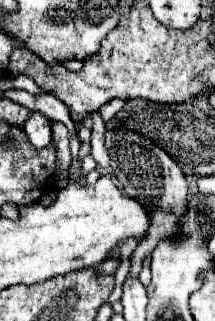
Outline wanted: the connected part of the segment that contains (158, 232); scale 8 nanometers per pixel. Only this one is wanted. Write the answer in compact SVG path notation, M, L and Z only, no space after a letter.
M117 127L117 129L107 133L105 147L109 151L111 167L115 171L117 181L119 181L121 193L139 201L151 219L147 239L141 241L131 255L129 275L139 275L139 263L155 249L155 245L161 239L171 237L177 231L179 219L187 211L187 181L185 181L181 167L161 147L157 147L153 143L153 139L147 135L139 135L135 131L127 131L123 127Z

